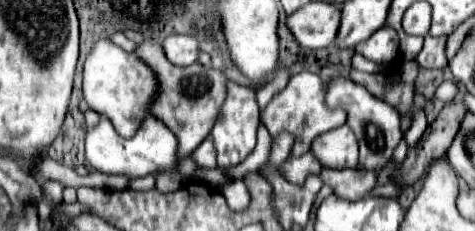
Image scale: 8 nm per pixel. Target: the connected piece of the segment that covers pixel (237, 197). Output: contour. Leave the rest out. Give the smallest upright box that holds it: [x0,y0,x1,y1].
[216,180,250,210]

